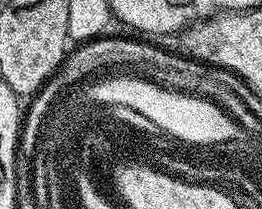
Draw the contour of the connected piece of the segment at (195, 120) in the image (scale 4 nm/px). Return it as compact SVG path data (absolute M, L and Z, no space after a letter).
M133 74L114 76L117 76L114 80L101 78L97 92L101 92L101 96L109 96L113 106L131 107L150 120L157 120L158 124L165 126L165 134L168 136L195 141L227 141L239 135L239 122L235 122L235 118L231 118L215 102L201 96L188 96L186 92L175 92L171 88L161 88Z

